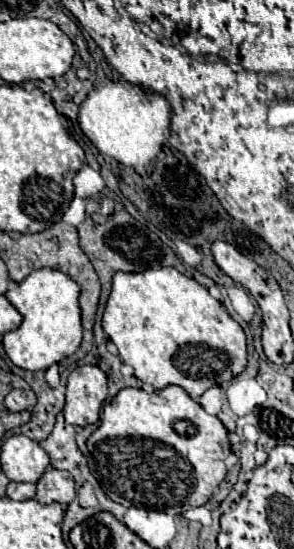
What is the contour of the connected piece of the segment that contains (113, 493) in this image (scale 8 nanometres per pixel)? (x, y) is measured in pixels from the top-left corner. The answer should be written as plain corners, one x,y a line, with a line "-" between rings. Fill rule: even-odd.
167,386
161,391
147,393
141,388
123,388
115,398
111,398
105,406
103,406
103,416
101,416
101,426
89,436
87,440
87,448
89,448
89,470
91,474
97,478
97,482
101,484
103,492
113,500
123,504
125,508
137,506
137,508
145,508
145,510
165,510
167,514
183,514
191,508
203,506
207,504
207,500
211,498
213,490
221,484
221,480
227,474
227,466
225,460
231,454
231,444
229,444
229,436
227,436
227,428
221,424
221,420
217,416
211,416
203,410
203,406
199,402
195,402
189,394
185,394
185,390
181,390
181,386

